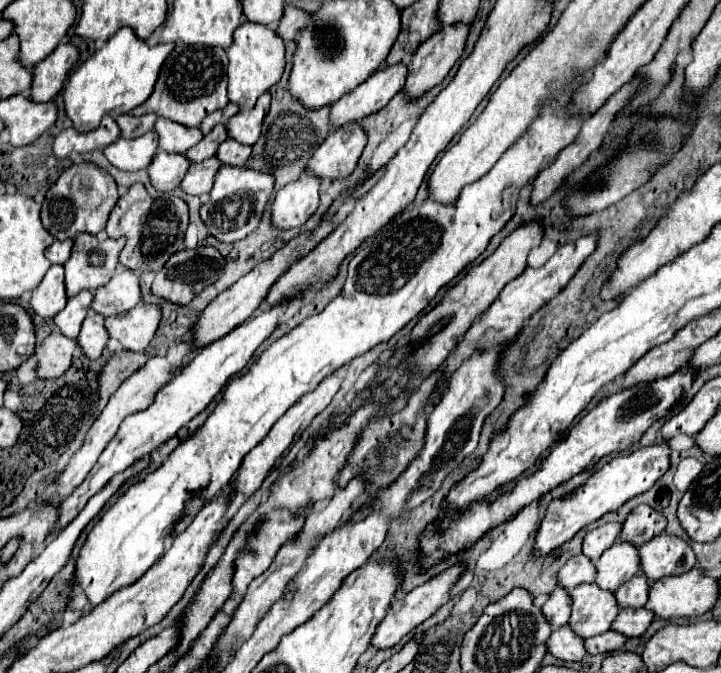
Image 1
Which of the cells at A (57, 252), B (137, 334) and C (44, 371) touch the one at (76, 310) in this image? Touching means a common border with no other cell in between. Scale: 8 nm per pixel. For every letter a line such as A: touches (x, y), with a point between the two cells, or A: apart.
A: apart
B: apart
C: touches (64, 334)

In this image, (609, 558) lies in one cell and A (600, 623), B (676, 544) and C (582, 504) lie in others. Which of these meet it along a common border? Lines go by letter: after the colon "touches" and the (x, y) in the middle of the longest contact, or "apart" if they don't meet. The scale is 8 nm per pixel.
A: touches (601, 589)
B: touches (639, 560)
C: apart

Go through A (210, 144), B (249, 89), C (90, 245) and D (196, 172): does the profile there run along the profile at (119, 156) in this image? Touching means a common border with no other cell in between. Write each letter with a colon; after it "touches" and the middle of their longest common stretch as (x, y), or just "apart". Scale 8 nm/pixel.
A: apart
B: apart
C: apart
D: apart

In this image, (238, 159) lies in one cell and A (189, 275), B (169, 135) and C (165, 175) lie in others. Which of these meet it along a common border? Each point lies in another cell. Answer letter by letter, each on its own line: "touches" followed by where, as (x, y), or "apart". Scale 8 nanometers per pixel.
A: apart
B: apart
C: apart

